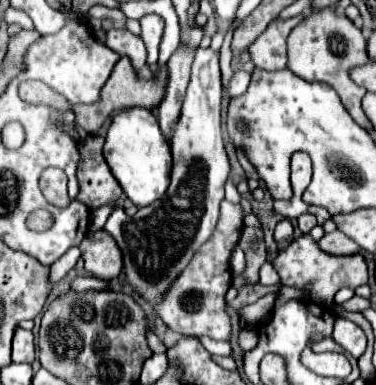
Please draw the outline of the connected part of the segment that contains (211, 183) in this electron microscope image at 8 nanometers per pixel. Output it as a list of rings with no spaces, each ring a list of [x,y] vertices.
[[[197,49],[195,53],[191,83],[181,117],[175,125],[171,151],[173,169],[167,193],[159,201],[141,207],[135,217],[127,217],[125,211],[117,207],[103,227],[123,251],[129,285],[135,287],[151,307],[165,297],[169,285],[213,233],[219,217],[219,203],[223,201],[223,185],[229,177],[229,159],[221,137],[219,53],[211,49]]]

